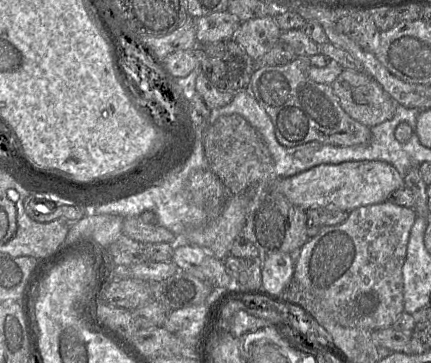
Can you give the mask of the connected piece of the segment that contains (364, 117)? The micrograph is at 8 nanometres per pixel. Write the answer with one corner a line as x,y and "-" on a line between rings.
344,69
331,87
342,109
369,128
390,120
399,105
364,71

